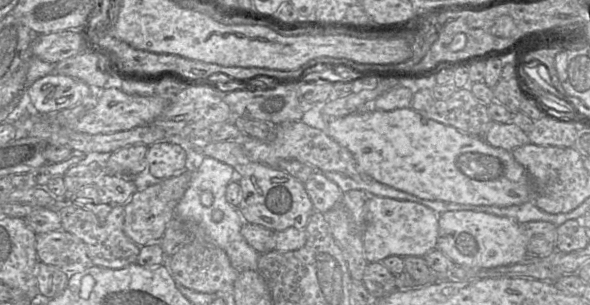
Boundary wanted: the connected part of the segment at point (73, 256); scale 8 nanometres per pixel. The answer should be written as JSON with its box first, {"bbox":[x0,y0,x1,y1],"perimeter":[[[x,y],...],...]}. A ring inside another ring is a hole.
{"bbox":[35,229,93,275],"perimeter":[[[63,229],[36,234],[35,248],[40,262],[56,266],[68,275],[93,266],[85,243]]]}

